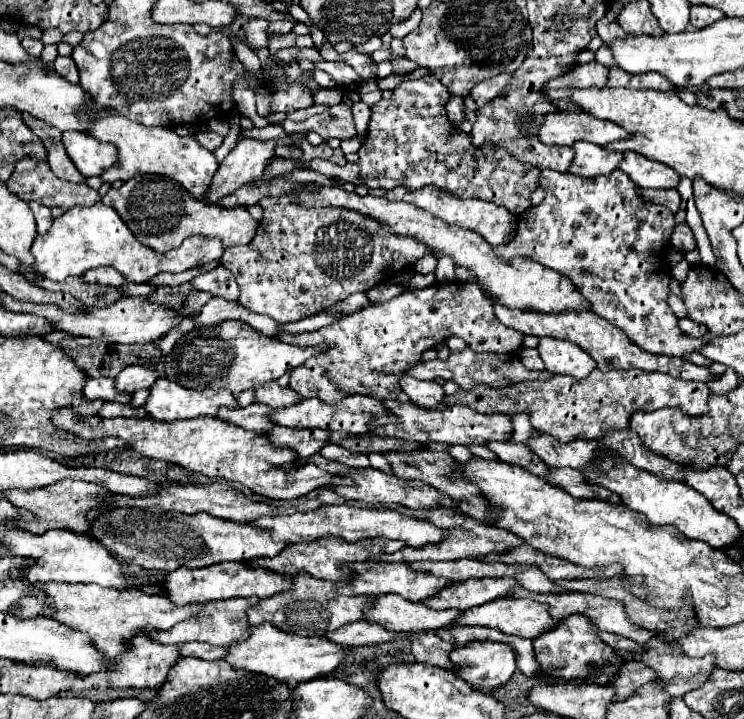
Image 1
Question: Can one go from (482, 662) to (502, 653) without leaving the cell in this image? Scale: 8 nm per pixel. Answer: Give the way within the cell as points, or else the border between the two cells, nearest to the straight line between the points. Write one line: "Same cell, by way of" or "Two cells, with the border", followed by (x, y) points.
Same cell, by way of (486, 665)

